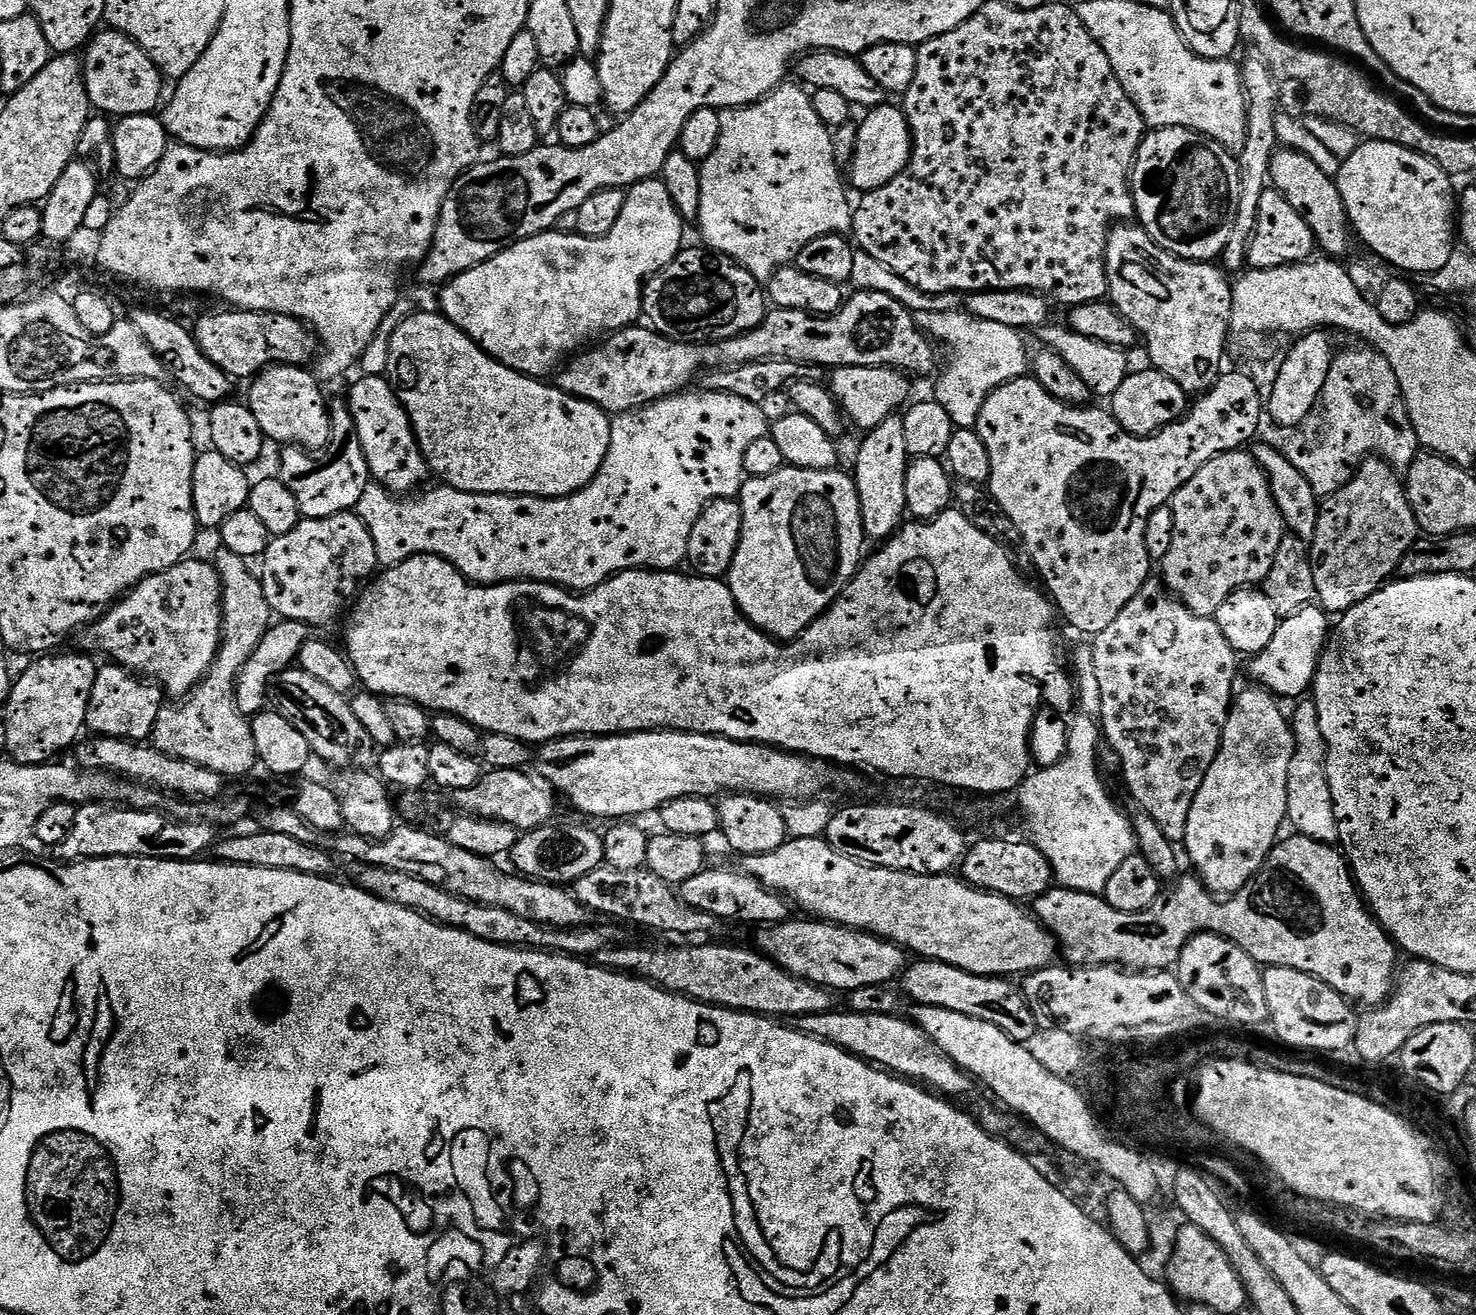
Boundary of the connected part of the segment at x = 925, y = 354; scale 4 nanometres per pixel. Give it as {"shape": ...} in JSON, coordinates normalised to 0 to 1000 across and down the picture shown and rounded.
{"shape":[[[578,221],[566,240],[551,240],[549,237],[524,233],[518,243],[511,251],[498,256],[494,259],[484,260],[464,260],[450,256],[441,248],[429,248],[415,252],[404,265],[399,264],[390,272],[384,275],[383,279],[376,287],[376,294],[380,295],[387,301],[406,307],[413,315],[430,313],[432,310],[438,310],[454,301],[463,299],[466,291],[480,281],[499,280],[508,275],[517,274],[535,274],[539,277],[549,277],[559,281],[587,278],[587,280],[606,280],[613,284],[629,283],[634,277],[634,268],[629,253],[621,247],[621,241],[612,234],[603,224],[597,222]]]}

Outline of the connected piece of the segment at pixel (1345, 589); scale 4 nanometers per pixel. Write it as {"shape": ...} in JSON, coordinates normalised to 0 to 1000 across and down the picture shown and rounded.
{"shape":[[[925,350],[917,365],[902,378],[900,383],[902,384],[900,386],[899,384],[892,404],[889,433],[894,462],[900,467],[910,467],[920,461],[920,458],[928,455],[928,452],[933,450],[946,437],[950,424],[957,419],[961,413],[961,402],[952,366],[940,350]]]}

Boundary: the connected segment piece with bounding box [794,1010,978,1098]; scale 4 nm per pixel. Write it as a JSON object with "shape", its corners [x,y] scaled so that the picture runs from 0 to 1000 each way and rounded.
{"shape":[[[564,768],[554,773],[543,773],[539,776],[538,781],[546,788],[559,791],[597,814],[601,814],[613,821],[623,823],[642,835],[656,833],[663,827],[662,822],[656,815],[652,815],[646,806],[641,805],[641,802],[636,798],[634,793],[625,783],[617,775],[614,775],[612,772]]]}

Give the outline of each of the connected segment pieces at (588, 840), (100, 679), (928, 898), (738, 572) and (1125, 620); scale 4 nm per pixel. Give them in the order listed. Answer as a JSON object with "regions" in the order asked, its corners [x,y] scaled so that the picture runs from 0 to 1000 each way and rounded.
{"regions":[[[[372,625],[367,630],[362,630],[359,633],[354,633],[351,641],[348,643],[346,649],[346,655],[352,665],[358,669],[367,669],[368,672],[378,672],[387,674],[392,668],[405,662],[409,656],[409,637],[407,633],[398,630],[396,627],[377,627]]],[[[70,503],[65,510],[57,553],[63,560],[98,564],[102,560],[104,549],[107,549],[107,543],[112,537],[112,529],[108,520],[93,514],[82,505]]],[[[554,636],[551,637],[541,637],[540,639],[535,637],[532,642],[527,643],[527,646],[524,646],[522,649],[503,652],[503,656],[504,656],[503,657],[503,662],[507,663],[511,668],[514,668],[514,671],[516,671],[522,678],[528,678],[529,681],[536,685],[539,690],[540,687],[545,693],[543,694],[547,695],[548,697],[559,700],[562,703],[570,703],[571,706],[581,706],[584,709],[589,709],[593,712],[596,712],[598,715],[602,715],[604,718],[607,718],[609,721],[612,721],[616,725],[621,724],[620,725],[621,728],[627,730],[638,730],[644,735],[649,735],[652,738],[659,739],[663,742],[686,744],[688,743],[688,739],[691,739],[690,741],[701,739],[702,737],[711,735],[713,732],[713,726],[716,726],[717,724],[717,719],[713,714],[712,709],[702,699],[697,691],[696,694],[694,691],[696,690],[692,689],[688,684],[682,684],[681,681],[674,681],[670,678],[659,675],[657,673],[654,672],[652,668],[648,668],[645,665],[623,666],[619,663],[609,663],[602,660],[590,660],[589,657],[585,657],[579,652],[573,652],[573,649],[568,649],[568,646],[565,646],[565,643],[562,643],[560,638]]],[[[532,354],[524,360],[505,364],[501,372],[504,400],[501,417],[492,443],[507,475],[516,478],[524,487],[541,487],[545,480],[558,468],[577,444],[586,425],[585,391],[580,366],[570,357],[546,357]]],[[[786,443],[776,444],[775,448],[760,464],[760,467],[752,476],[749,476],[749,479],[745,481],[738,490],[741,494],[741,509],[744,514],[745,524],[747,525],[747,560],[750,568],[756,573],[758,586],[762,586],[762,596],[764,598],[765,604],[770,608],[771,614],[779,619],[779,621],[785,625],[790,637],[795,640],[801,640],[806,616],[809,613],[809,607],[822,576],[827,572],[827,565],[829,563],[829,553],[832,548],[832,542],[835,541],[836,527],[838,525],[837,502],[839,502],[839,497],[835,494],[833,488],[831,488],[831,482],[828,482],[827,475],[822,469],[809,467]]]]}

